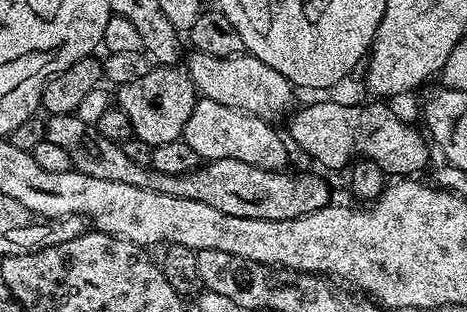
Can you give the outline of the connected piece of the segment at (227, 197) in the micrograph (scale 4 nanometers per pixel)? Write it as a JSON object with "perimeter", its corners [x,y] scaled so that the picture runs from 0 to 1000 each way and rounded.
{"perimeter":[[[118,365],[99,378],[96,442],[143,487],[158,545],[184,551],[214,574],[255,580],[257,590],[287,593],[336,619],[358,619],[377,638],[433,644],[456,670],[499,696],[537,696],[540,702],[576,705],[576,676],[567,663],[525,663],[516,676],[516,612],[525,612],[525,548],[535,522],[499,506],[471,506],[422,532],[415,548],[388,558],[347,554],[328,535],[293,529],[261,484],[259,462],[238,452],[212,426],[206,397],[191,401],[158,365]]]}

